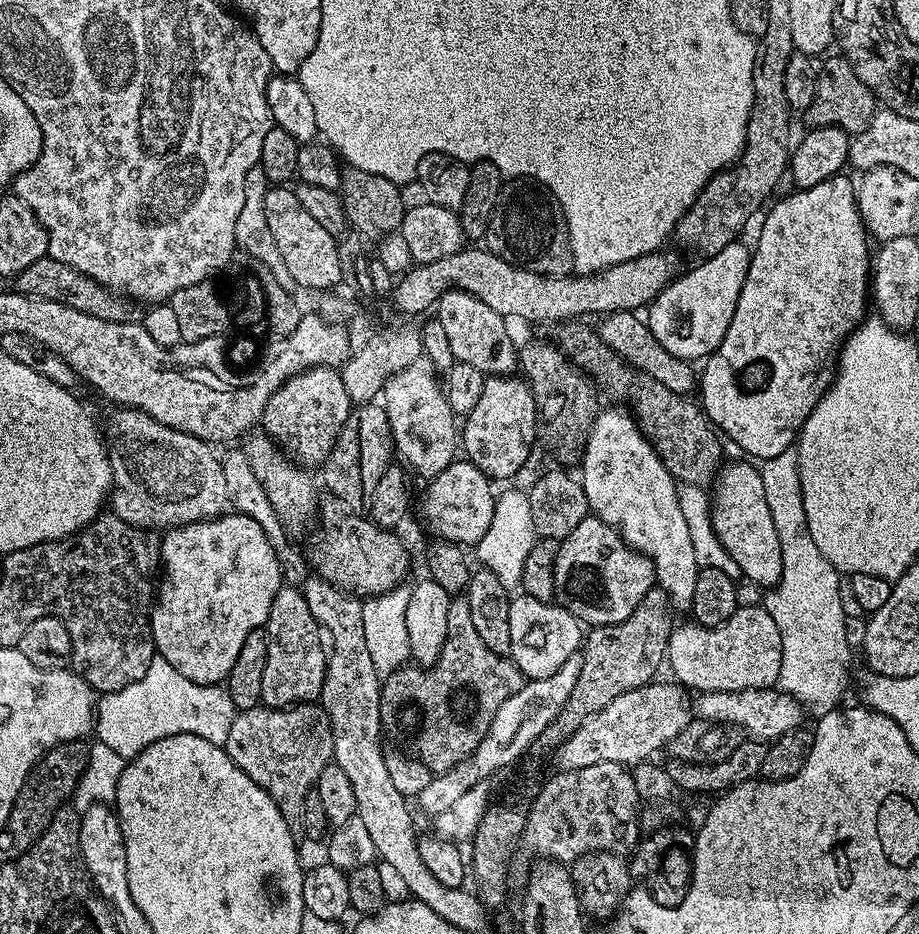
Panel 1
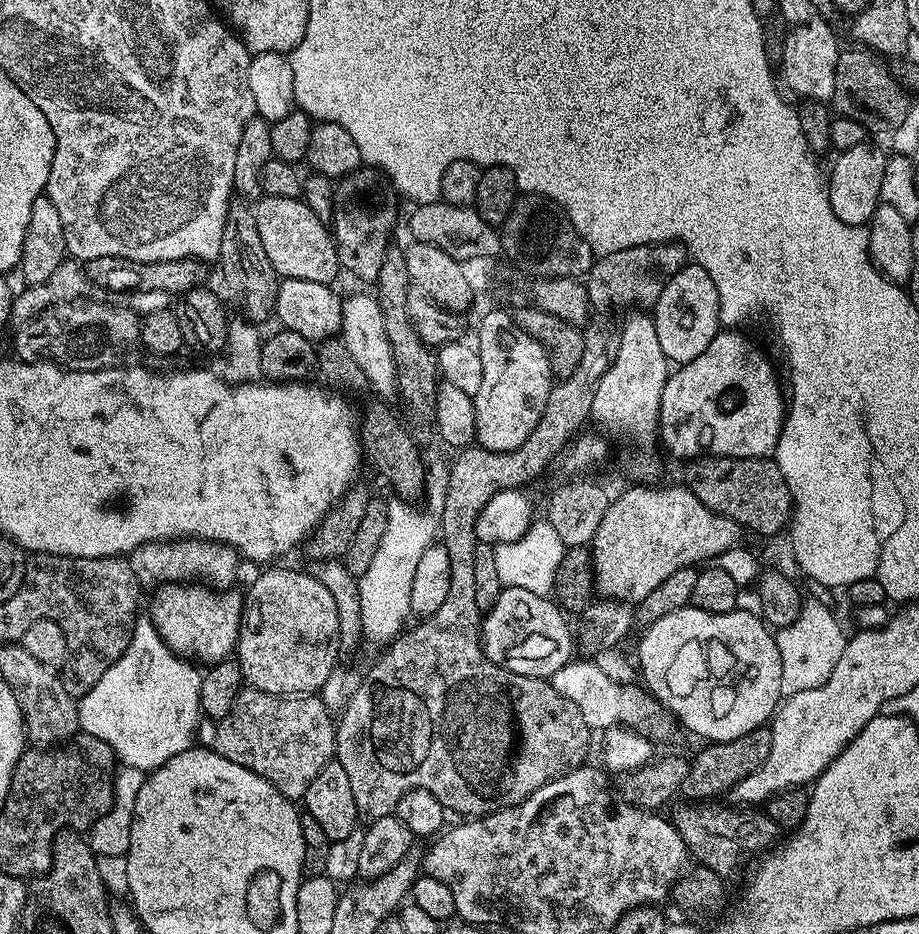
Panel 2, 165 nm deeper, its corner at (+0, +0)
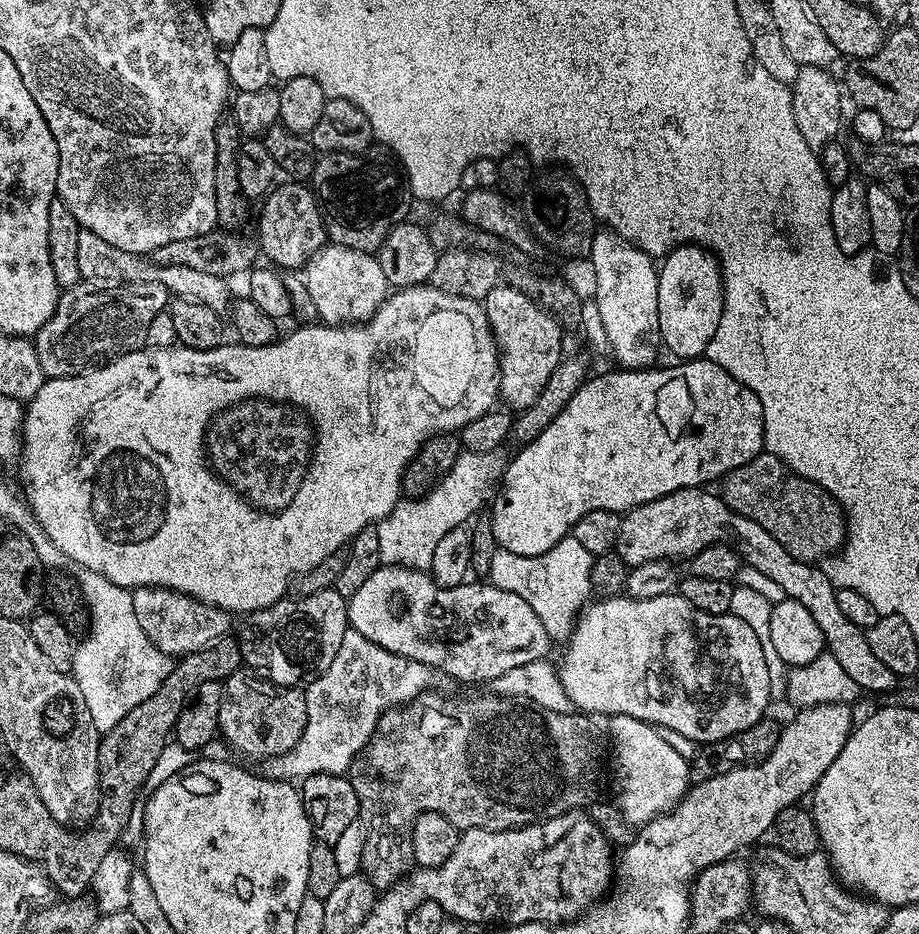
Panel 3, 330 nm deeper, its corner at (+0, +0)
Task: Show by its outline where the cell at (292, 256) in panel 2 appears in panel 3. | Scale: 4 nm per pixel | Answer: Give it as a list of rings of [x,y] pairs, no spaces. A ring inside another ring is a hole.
[[[304,182],[288,183],[292,184],[277,183],[259,205],[261,208],[258,248],[263,255],[265,252],[273,260],[271,263],[277,269],[300,270],[313,254],[324,247],[328,232],[324,229],[315,191]]]

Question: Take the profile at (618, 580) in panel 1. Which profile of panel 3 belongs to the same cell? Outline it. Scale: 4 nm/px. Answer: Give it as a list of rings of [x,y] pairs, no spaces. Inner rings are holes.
[[[704,486],[674,490],[674,494],[654,498],[654,502],[646,502],[623,513],[614,549],[622,562],[629,566],[655,560],[676,562],[679,556],[690,558],[706,550],[706,546],[728,544],[747,567],[778,582],[787,599],[802,602],[802,606],[806,606],[806,610],[814,614],[814,622],[818,622],[818,630],[822,630],[826,651],[838,658],[842,670],[846,670],[846,674],[850,674],[850,678],[854,678],[856,685],[865,693],[888,692],[898,684],[898,678],[890,670],[890,666],[883,664],[874,655],[874,650],[870,650],[867,631],[854,626],[854,622],[850,622],[850,618],[842,614],[842,609],[838,607],[836,588],[830,578],[826,578],[823,567],[794,558],[794,554],[790,554],[790,550],[786,550],[786,546],[778,542],[778,538],[773,538],[767,530],[762,530],[758,522],[730,510],[723,496],[715,491],[708,491],[712,490]]]

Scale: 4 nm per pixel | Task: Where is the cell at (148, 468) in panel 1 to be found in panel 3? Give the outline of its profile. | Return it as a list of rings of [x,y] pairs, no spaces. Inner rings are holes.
[[[138,588],[132,592],[132,601],[134,615],[138,617],[138,626],[142,626],[146,638],[150,638],[150,642],[154,642],[158,650],[173,658],[194,654],[198,650],[208,648],[215,640],[229,635],[229,613],[181,592],[169,588]]]

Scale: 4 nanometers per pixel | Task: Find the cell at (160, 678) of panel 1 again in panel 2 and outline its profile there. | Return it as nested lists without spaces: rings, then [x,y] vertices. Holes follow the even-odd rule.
[[[137,619],[132,637],[122,658],[109,664],[106,674],[78,700],[80,732],[86,736],[102,738],[116,755],[117,761],[126,767],[136,767],[145,774],[160,768],[170,758],[185,752],[197,743],[197,728],[202,719],[200,711],[200,678],[202,672],[193,661],[176,656],[152,625],[151,619]]]

